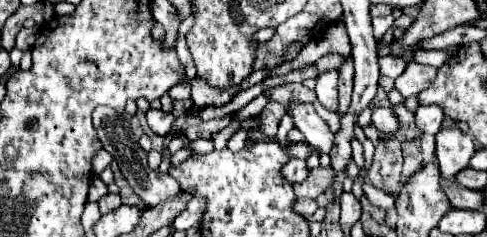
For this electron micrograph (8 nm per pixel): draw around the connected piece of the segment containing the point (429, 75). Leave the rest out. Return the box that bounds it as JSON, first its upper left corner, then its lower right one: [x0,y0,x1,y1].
[395,60,435,98]

